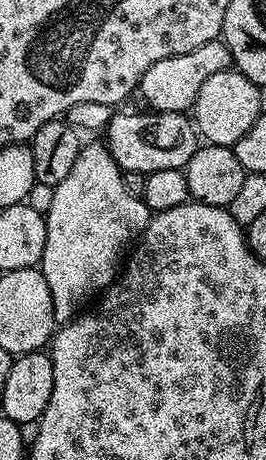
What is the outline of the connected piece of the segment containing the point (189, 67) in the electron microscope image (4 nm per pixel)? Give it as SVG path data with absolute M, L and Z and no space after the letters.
M222 39L210 40L205 42L205 46L197 46L197 50L189 50L189 54L177 54L173 58L161 58L161 62L153 62L153 66L149 66L149 70L145 70L145 74L141 78L137 92L143 95L143 100L148 109L152 112L182 112L190 113L195 106L195 99L201 90L201 86L205 86L205 82L209 78L213 78L213 74L218 72L226 72L232 67L231 51Z

